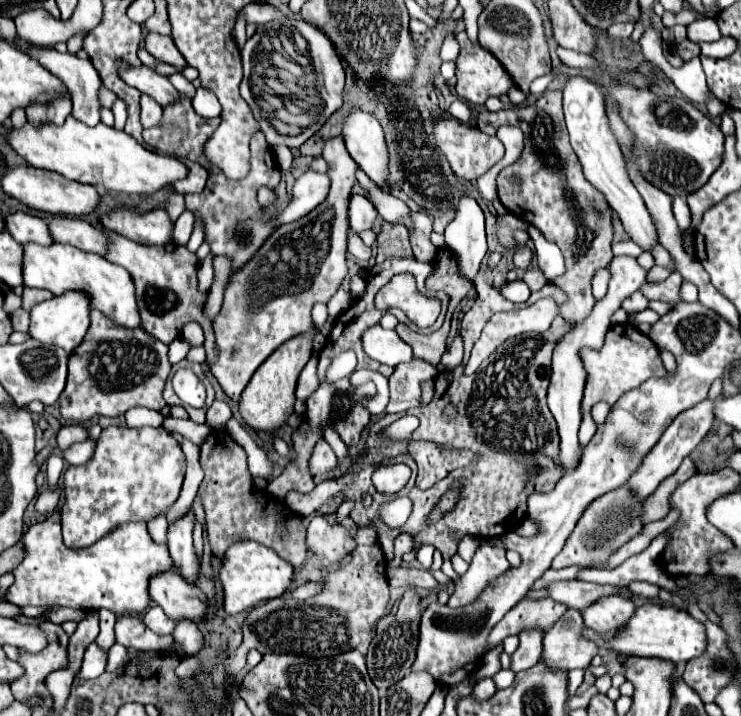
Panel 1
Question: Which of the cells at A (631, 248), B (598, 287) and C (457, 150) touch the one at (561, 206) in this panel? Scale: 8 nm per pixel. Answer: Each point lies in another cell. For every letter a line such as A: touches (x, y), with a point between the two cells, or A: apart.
A: touches (611, 249)
B: touches (591, 281)
C: touches (483, 131)

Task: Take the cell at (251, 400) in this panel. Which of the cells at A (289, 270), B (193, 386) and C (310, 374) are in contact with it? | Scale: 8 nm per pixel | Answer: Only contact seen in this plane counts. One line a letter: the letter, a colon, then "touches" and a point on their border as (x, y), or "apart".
A: touches (270, 355)
B: apart
C: touches (299, 375)

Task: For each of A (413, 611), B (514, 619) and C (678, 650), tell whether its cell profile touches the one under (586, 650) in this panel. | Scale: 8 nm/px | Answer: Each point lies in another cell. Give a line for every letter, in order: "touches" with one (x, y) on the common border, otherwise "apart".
A: apart
B: touches (558, 620)
C: touches (591, 640)

